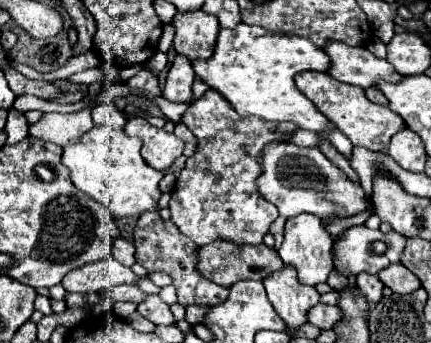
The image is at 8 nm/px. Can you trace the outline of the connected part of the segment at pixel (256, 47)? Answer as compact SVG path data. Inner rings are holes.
M239 22L235 28L221 28L215 44L215 52L209 60L193 62L195 74L211 88L217 90L241 116L257 116L269 122L293 122L303 130L329 132L331 144L349 160L349 150L353 144L343 136L333 124L305 98L293 84L293 76L303 70L327 72L329 58L307 38L297 38L293 34L271 34L261 32L257 26L247 26Z

